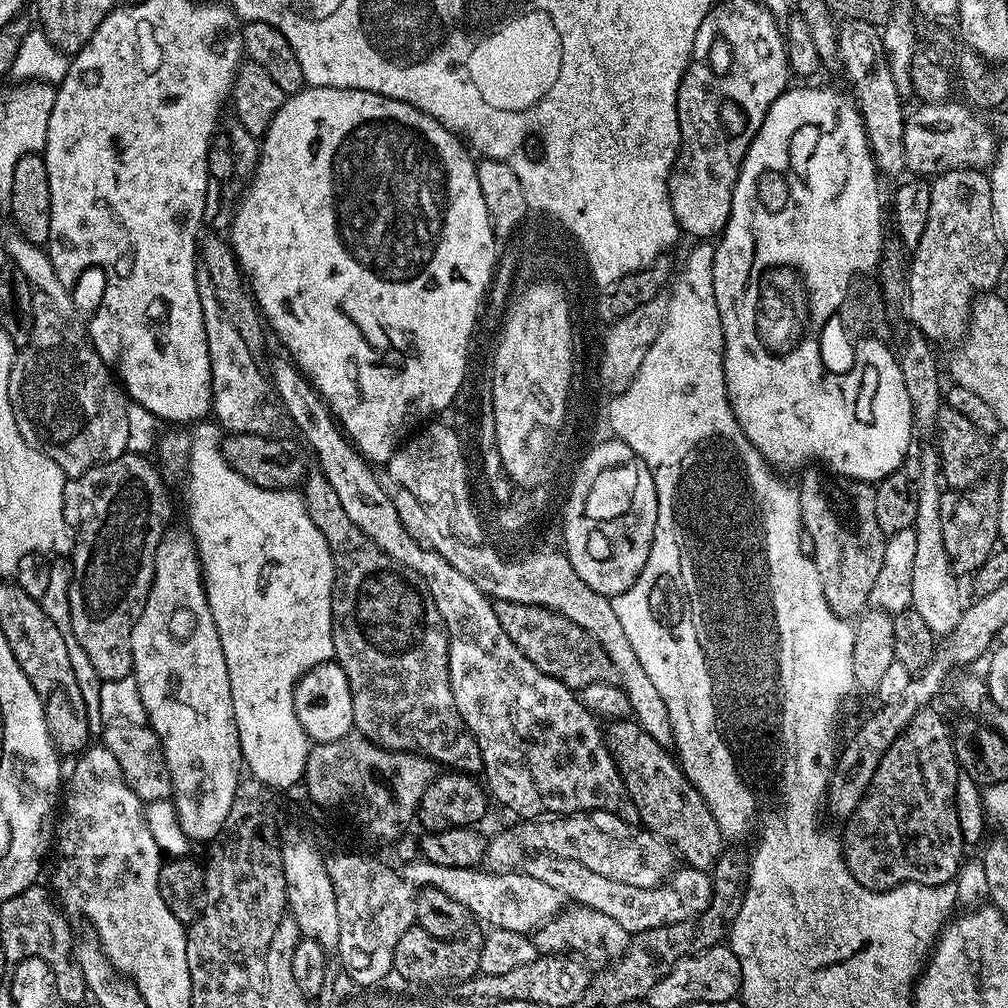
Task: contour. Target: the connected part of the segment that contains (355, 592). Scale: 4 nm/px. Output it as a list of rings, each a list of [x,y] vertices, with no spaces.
[[[318,470],[309,471],[305,475],[302,495],[304,505],[314,522],[314,526],[318,526],[318,530],[322,530],[322,534],[330,546],[330,554],[334,562],[334,570],[336,571],[336,582],[332,586],[332,637],[336,651],[334,660],[340,664],[350,682],[350,694],[354,702],[355,731],[361,736],[368,737],[373,744],[380,748],[390,749],[392,752],[420,753],[437,765],[451,771],[464,772],[468,775],[481,773],[484,766],[482,752],[478,747],[477,739],[470,733],[469,727],[463,721],[462,714],[459,713],[458,706],[455,705],[453,691],[450,690],[448,631],[445,629],[445,624],[442,622],[438,610],[432,605],[432,599],[428,597],[427,591],[409,575],[401,564],[394,562],[394,558],[387,556],[374,541],[366,538],[366,534],[362,534],[362,530],[358,530],[358,526],[354,526],[354,522],[350,522],[350,518],[346,518],[346,510],[342,510],[342,506],[338,502],[338,494],[334,494],[334,486],[330,486],[330,482],[326,482],[326,478]]]

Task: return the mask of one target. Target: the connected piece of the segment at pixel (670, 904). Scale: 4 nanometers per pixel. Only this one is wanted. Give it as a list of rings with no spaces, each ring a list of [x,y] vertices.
[[[536,854],[527,864],[528,874],[549,886],[554,886],[565,901],[601,911],[607,917],[614,918],[631,934],[651,928],[667,929],[668,925],[674,922],[682,922],[702,914],[702,910],[706,910],[706,906],[710,906],[712,901],[712,878],[702,868],[684,866],[673,872],[657,888],[639,888],[626,886],[626,882],[614,882],[614,878],[606,878],[602,874],[594,874],[594,870],[582,866],[582,862],[574,862],[570,858]]]

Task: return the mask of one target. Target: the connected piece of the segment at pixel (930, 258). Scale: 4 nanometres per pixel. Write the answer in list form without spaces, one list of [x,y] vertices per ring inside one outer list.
[[[959,168],[943,172],[931,181],[930,214],[926,218],[926,230],[911,253],[907,265],[909,300],[906,316],[933,345],[952,344],[963,341],[968,334],[968,321],[972,319],[972,301],[977,296],[991,292],[1004,272],[1006,250],[992,213],[988,172],[979,168]]]

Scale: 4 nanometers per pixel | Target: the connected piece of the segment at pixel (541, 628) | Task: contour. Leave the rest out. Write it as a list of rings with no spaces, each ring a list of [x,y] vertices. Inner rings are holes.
[[[497,600],[494,604],[498,614],[498,622],[502,622],[502,630],[510,634],[510,638],[542,670],[542,674],[550,674],[550,678],[558,678],[567,688],[581,690],[592,683],[611,681],[614,673],[606,650],[599,645],[582,626],[576,625],[557,612],[538,605],[515,604],[510,601]]]

